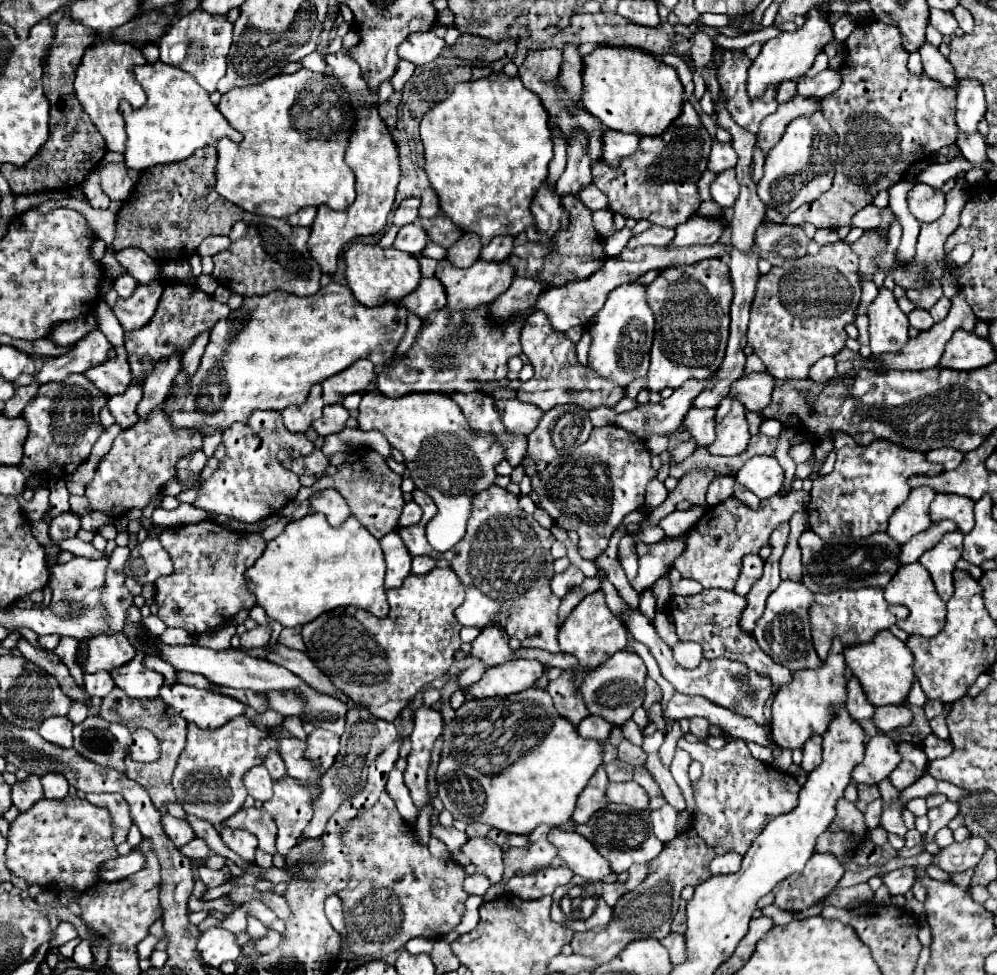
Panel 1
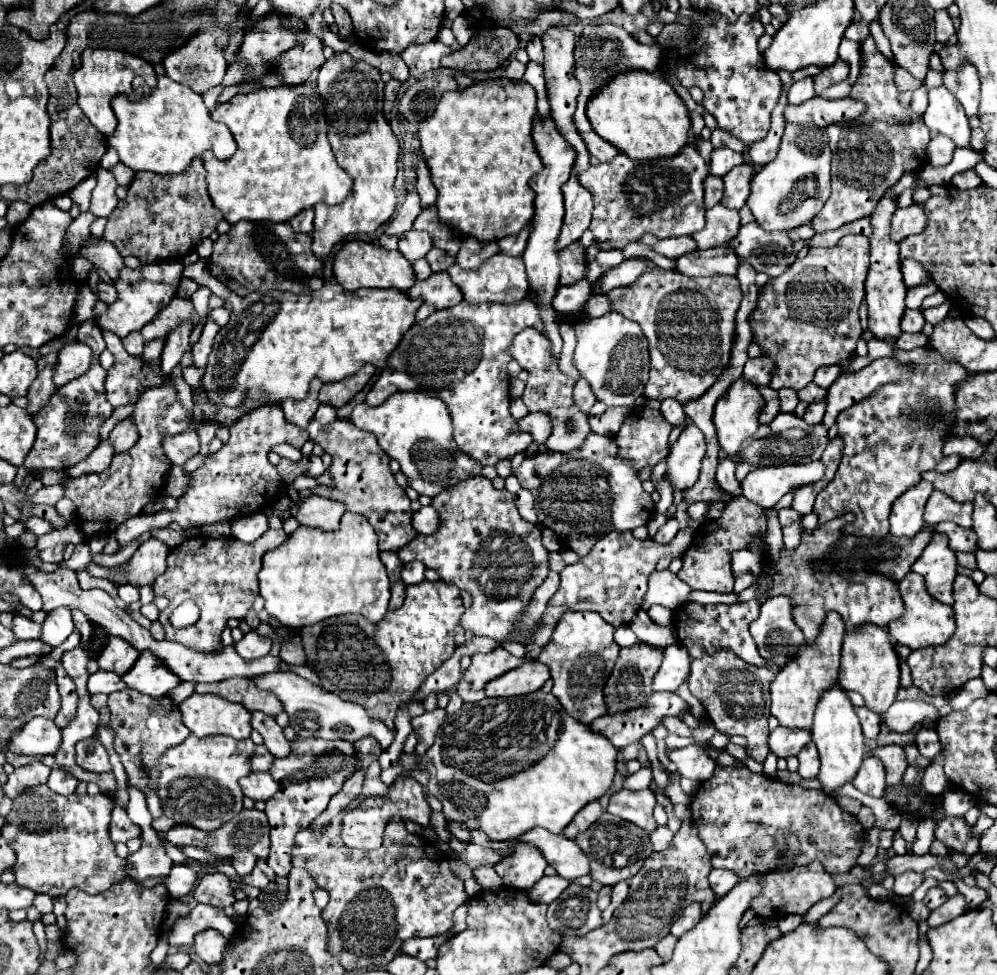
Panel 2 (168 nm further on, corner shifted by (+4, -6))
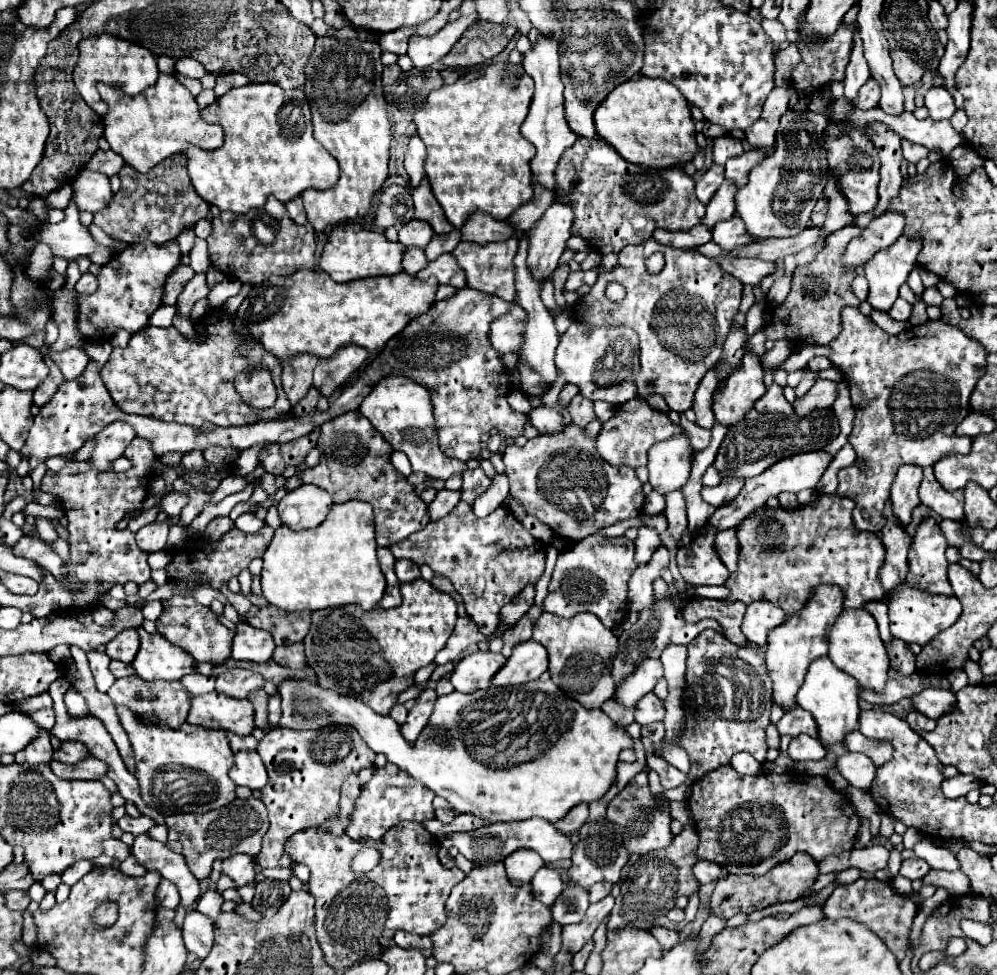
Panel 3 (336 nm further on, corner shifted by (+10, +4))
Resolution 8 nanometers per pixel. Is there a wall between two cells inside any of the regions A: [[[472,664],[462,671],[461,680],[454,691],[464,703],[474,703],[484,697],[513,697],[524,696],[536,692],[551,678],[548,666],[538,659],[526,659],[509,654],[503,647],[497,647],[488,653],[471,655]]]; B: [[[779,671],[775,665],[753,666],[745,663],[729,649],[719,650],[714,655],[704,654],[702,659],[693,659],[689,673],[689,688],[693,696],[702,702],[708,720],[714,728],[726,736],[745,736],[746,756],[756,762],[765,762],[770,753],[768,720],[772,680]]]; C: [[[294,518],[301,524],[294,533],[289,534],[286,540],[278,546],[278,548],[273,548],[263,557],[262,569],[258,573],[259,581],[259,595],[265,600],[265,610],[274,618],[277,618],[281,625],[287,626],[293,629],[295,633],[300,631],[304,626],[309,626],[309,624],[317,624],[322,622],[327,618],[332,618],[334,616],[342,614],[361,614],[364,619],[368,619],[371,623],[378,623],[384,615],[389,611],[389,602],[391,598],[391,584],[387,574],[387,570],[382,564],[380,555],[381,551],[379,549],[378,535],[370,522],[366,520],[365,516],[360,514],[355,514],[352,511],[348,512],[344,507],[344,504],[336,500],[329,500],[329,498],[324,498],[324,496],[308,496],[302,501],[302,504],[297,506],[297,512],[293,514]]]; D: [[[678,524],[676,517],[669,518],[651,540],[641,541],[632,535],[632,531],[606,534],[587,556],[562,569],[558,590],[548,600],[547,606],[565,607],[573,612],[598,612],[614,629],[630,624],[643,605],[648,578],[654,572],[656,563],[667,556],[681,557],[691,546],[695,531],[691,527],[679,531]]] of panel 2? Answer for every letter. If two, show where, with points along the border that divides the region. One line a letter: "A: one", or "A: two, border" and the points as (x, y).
A: two, border (526, 659), (520, 665), (494, 677), (484, 687), (486, 696)
B: one
C: two, border (347, 511), (340, 518), (338, 528), (331, 531), (300, 525)
D: two, border (679, 531), (665, 544), (651, 540)

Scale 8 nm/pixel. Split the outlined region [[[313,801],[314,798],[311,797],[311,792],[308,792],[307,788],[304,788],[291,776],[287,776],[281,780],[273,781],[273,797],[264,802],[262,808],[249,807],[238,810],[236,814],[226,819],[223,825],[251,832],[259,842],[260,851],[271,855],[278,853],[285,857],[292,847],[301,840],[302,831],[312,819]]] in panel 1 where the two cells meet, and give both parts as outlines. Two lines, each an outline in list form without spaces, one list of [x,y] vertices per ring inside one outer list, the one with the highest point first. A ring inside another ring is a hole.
[[[291,776],[273,781],[273,797],[264,802],[263,808],[269,816],[272,816],[277,827],[276,853],[278,855],[285,857],[292,847],[301,840],[302,831],[313,816],[313,801],[311,792],[308,792],[307,788],[304,788]]]
[[[245,808],[238,810],[223,822],[225,827],[245,830],[256,836],[260,851],[274,855],[276,853],[277,827],[272,816],[264,808]]]

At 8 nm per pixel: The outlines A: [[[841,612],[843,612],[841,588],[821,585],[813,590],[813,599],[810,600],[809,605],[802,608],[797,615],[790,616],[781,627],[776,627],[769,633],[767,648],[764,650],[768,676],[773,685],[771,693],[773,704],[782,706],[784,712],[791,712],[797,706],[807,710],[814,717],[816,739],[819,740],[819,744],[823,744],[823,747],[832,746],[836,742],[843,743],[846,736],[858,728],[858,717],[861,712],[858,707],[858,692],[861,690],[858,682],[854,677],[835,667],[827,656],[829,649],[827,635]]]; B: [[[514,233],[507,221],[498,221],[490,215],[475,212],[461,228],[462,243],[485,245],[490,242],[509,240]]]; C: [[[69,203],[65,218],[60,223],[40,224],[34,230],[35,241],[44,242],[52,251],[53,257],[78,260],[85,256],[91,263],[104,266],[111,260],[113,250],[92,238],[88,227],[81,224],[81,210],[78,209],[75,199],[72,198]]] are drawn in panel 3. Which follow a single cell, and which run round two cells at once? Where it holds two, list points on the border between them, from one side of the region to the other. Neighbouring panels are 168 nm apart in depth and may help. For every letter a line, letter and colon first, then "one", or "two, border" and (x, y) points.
A: two, border (826, 655), (817, 658), (806, 669), (796, 695), (797, 705)
B: one
C: one

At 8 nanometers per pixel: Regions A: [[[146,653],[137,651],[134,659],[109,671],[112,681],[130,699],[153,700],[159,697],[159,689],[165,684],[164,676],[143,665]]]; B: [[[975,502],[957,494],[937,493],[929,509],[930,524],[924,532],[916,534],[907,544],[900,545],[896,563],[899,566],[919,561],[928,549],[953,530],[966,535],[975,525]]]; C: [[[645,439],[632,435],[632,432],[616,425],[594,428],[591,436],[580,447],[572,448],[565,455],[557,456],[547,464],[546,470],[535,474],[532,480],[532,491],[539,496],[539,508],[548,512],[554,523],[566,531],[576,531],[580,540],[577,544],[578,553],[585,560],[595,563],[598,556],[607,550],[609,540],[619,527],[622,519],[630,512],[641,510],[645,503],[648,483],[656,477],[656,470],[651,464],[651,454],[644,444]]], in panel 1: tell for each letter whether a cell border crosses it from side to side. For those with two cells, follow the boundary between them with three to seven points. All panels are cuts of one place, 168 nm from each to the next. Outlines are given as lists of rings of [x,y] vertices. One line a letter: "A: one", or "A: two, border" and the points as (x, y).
A: one
B: two, border (933, 523), (949, 519), (957, 528)
C: one

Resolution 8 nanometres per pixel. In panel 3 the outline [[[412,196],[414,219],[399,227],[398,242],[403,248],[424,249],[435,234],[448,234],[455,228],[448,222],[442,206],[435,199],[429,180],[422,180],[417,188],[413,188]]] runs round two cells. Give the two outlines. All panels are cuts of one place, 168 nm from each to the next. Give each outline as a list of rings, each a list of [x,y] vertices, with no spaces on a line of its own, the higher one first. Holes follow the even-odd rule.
[[[422,180],[417,188],[413,188],[412,196],[415,209],[414,219],[427,222],[434,230],[434,233],[438,235],[448,234],[455,229],[448,222],[438,200],[435,199],[429,180]]]
[[[411,219],[398,229],[398,242],[403,248],[416,247],[424,249],[435,236],[430,224],[418,219]]]

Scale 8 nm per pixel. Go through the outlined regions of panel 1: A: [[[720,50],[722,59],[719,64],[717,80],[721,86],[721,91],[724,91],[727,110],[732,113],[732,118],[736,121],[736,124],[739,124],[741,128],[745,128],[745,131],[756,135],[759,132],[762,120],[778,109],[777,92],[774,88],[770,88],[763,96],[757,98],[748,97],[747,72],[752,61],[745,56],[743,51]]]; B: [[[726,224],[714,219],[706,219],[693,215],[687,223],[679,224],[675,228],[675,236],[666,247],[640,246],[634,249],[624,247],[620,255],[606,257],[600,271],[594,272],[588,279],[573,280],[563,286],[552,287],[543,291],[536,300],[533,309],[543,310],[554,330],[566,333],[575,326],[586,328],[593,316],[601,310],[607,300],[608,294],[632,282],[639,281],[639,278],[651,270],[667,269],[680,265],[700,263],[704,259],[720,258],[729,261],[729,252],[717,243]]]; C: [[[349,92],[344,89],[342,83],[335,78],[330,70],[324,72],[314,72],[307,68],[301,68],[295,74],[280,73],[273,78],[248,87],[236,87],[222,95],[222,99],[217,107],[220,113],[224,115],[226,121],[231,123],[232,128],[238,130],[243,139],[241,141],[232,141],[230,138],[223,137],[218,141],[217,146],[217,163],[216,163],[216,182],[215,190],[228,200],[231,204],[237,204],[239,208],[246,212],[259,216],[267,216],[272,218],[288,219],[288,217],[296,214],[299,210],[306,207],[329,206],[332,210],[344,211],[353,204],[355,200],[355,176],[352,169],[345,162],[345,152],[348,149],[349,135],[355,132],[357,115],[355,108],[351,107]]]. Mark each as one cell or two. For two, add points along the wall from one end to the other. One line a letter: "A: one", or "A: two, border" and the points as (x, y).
A: one
B: two, border (716, 243), (690, 245), (688, 247), (664, 247)
C: one

